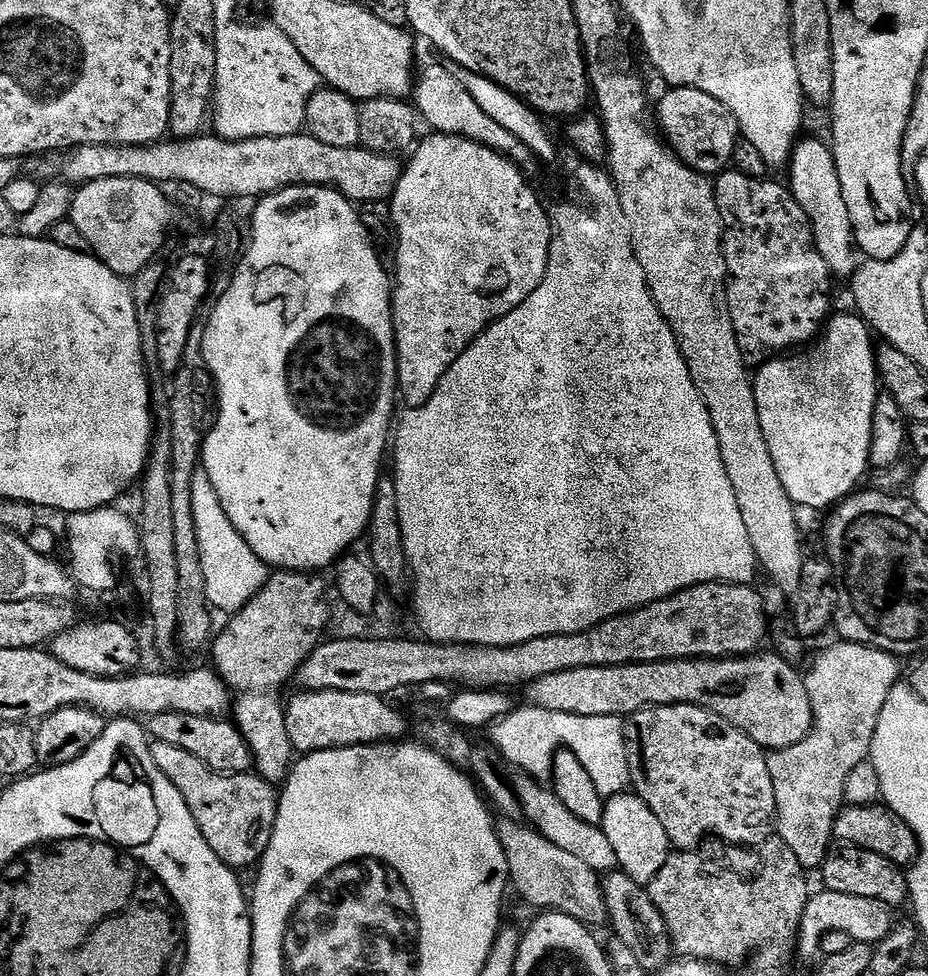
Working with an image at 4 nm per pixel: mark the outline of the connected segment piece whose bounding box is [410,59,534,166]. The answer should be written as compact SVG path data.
M439 59L436 60L426 61L421 68L419 65L418 75L415 77L414 87L410 93L419 119L423 123L425 120L432 127L429 129L433 133L442 136L461 136L467 140L473 140L490 150L499 152L501 156L507 156L517 166L533 163L534 157L530 149L522 142L518 142L518 138L514 138L510 130L502 130L498 122L492 121L472 101L470 94L466 94L466 90L452 77L450 70L446 70L444 63Z

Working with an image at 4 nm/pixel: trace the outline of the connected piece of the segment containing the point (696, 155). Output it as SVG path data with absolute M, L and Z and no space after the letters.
M675 86L667 89L669 92L660 100L660 105L655 105L654 116L660 119L659 131L669 148L675 152L677 159L687 164L693 171L701 173L709 178L725 171L732 164L732 155L738 143L738 129L736 119L730 114L730 110L718 98L706 94L697 88L678 88Z

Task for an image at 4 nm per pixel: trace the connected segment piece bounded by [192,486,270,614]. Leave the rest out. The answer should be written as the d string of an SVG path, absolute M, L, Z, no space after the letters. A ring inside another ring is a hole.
M211 487L192 489L192 517L196 531L196 549L200 555L200 570L204 579L204 597L217 613L235 614L258 594L268 579L270 570L246 546L244 539L226 518ZM220 611L220 612L219 612Z

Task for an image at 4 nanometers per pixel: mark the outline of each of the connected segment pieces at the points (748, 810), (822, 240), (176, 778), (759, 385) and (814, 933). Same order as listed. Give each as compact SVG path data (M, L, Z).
M664 704L661 708L644 708L641 712L634 713L627 721L624 730L624 743L628 745L628 765L630 766L630 770L638 777L638 780L640 776L640 784L644 787L642 799L646 802L646 806L650 806L654 818L658 818L658 822L662 824L662 830L666 832L669 841L677 849L695 849L697 847L696 843L707 832L713 832L714 835L721 836L722 839L729 840L732 844L744 844L740 846L759 846L764 844L773 835L774 821L776 818L776 799L774 798L774 786L770 782L770 774L768 773L768 756L765 755L745 732L737 732L735 730L712 732L712 724L714 725L712 713L705 712L703 708L681 706L679 704Z
M797 140L792 158L786 165L787 172L787 187L806 214L808 224L812 227L812 241L816 244L818 254L822 254L829 273L833 277L851 278L858 267L858 252L854 247L850 210L846 210L846 198L842 198L842 182L838 182L838 170L831 147L825 141L823 144L820 140Z
M180 754L175 758L176 765L169 770L167 779L172 787L180 792L181 798L184 799L202 838L208 843L212 853L233 870L248 868L251 864L252 867L259 865L276 825L277 793L255 774L226 776L210 771L193 756Z
M844 312L841 316L829 315L818 339L807 345L803 350L793 351L787 358L773 358L763 361L757 367L760 369L754 372L754 379L752 380L754 402L758 406L758 422L762 422L762 434L766 438L766 446L770 446L770 458L774 458L774 470L778 470L778 478L782 478L782 486L786 490L786 494L792 499L793 504L801 509L828 507L828 509L831 509L845 497L849 497L857 491L858 485L856 483L863 478L864 471L869 471L870 468L868 459L870 458L870 434L874 422L874 406L877 396L881 395L882 388L878 383L876 370L876 348L874 343L872 344L874 333L859 314L849 312Z
M820 890L820 893L813 895L802 914L800 923L800 935L798 937L798 952L804 956L817 955L820 952L820 943L825 936L831 932L841 932L852 940L853 944L866 944L875 946L886 938L890 927L889 909L870 898L854 898L854 894L838 894Z

